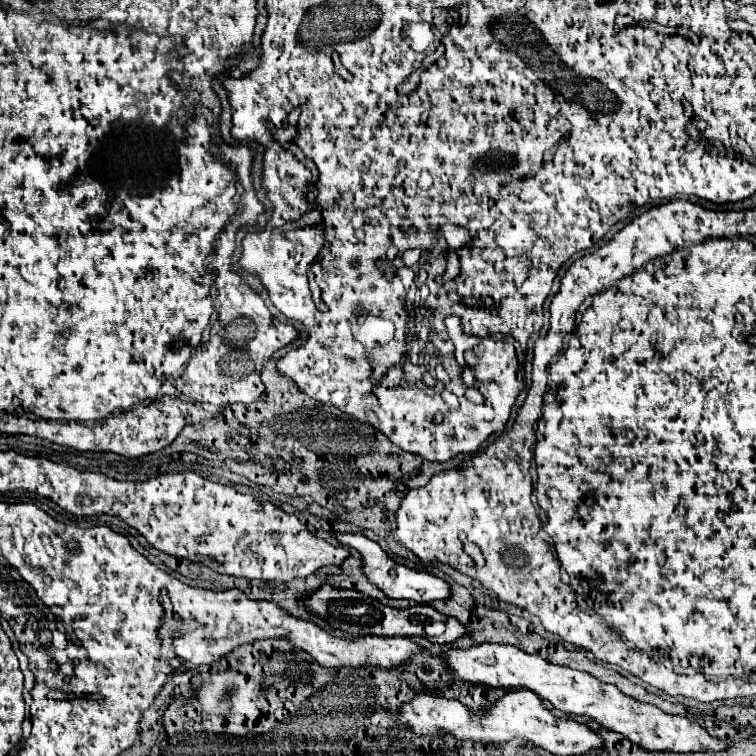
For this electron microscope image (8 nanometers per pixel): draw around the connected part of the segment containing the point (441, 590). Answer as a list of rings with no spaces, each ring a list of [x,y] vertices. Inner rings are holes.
[[[334,533],[334,537],[346,545],[346,547],[354,547],[356,551],[360,551],[362,555],[362,561],[364,561],[364,573],[366,577],[380,589],[384,591],[386,597],[390,599],[408,599],[408,601],[414,601],[418,605],[430,605],[434,601],[444,601],[452,595],[450,591],[450,585],[432,575],[432,573],[426,573],[426,571],[414,571],[414,569],[408,569],[396,561],[392,561],[388,557],[388,553],[382,551],[382,547],[376,543],[376,541],[370,541],[368,537],[364,537],[362,533]]]

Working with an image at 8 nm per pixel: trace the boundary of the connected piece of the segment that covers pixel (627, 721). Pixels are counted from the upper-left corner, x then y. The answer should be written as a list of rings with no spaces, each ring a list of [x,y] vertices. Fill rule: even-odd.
[[[480,643],[480,645],[472,645],[470,649],[450,649],[446,663],[450,665],[450,673],[460,679],[468,679],[474,683],[484,683],[500,689],[530,689],[540,699],[550,701],[556,709],[564,713],[588,715],[596,719],[600,725],[620,733],[634,745],[648,751],[660,749],[660,751],[676,751],[676,753],[696,753],[696,751],[716,753],[728,749],[726,741],[708,735],[706,729],[700,727],[696,721],[678,715],[668,715],[654,705],[640,703],[624,695],[618,687],[602,683],[588,673],[552,665],[546,659],[538,655],[528,655],[512,645]]]

